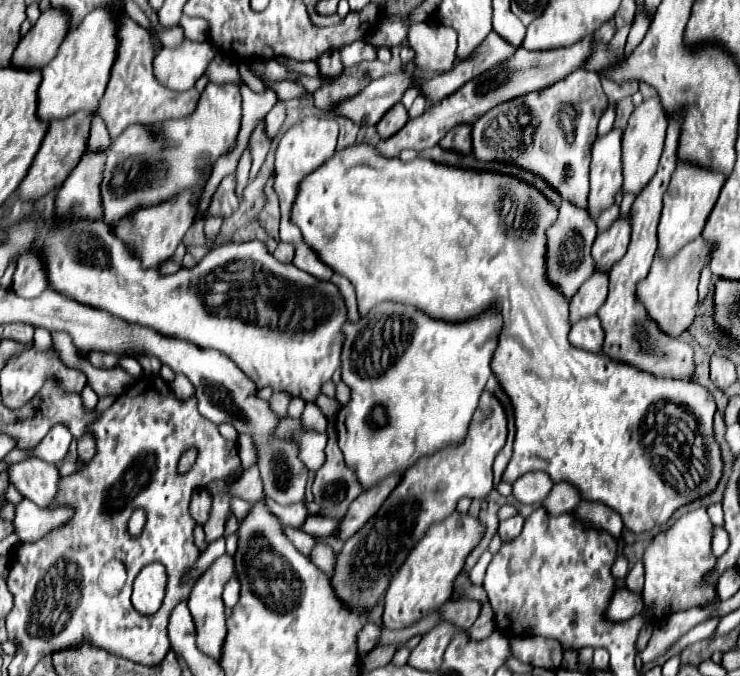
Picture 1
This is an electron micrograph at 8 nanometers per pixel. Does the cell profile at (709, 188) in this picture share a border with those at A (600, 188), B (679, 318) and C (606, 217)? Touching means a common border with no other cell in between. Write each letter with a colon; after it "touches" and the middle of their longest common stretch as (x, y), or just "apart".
A: apart
B: touches (679, 250)
C: apart

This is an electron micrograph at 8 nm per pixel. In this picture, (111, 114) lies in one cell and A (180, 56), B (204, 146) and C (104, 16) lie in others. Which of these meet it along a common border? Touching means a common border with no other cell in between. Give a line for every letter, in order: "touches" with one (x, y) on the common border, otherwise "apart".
A: touches (163, 84)
B: touches (162, 124)
C: touches (114, 61)

